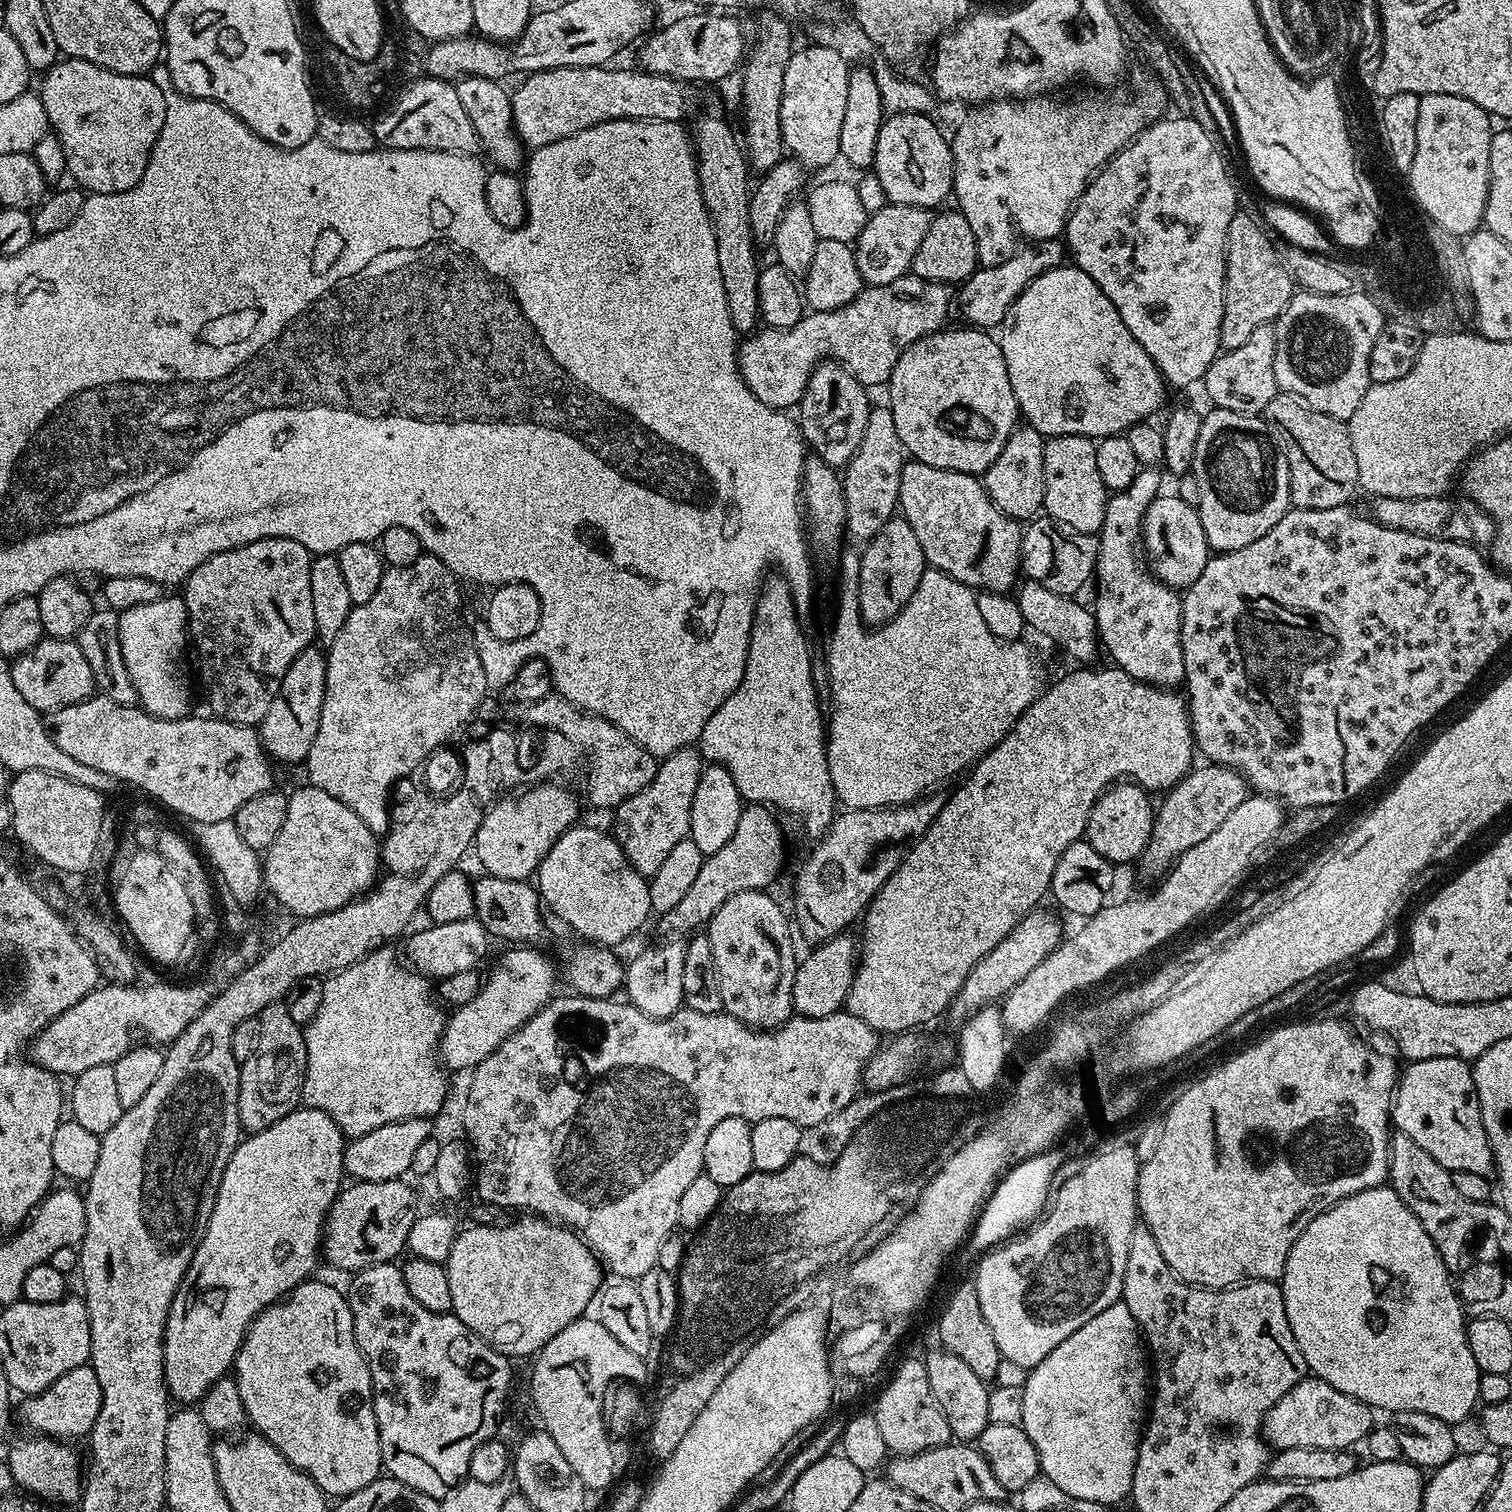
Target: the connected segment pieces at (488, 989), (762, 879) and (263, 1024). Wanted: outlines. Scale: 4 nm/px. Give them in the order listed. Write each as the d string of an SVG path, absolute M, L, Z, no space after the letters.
M512 946L509 947L509 952L505 954L504 957L501 958L500 961L497 962L496 965L493 966L492 969L489 970L488 976L483 977L480 989L478 990L478 994L474 994L474 998L470 998L470 1002L466 1002L465 1004L459 1005L455 1009L456 1012L447 1017L446 1023L444 1025L444 1033L442 1034L442 1038L440 1039L440 1046L438 1049L439 1059L442 1061L443 1067L445 1069L451 1070L451 1068L465 1068L465 1070L471 1070L476 1067L476 1065L481 1064L482 1061L485 1060L498 1047L501 1042L504 1041L510 1034L514 1034L514 1030L518 1030L522 1027L524 1023L526 1023L530 1018L534 1018L534 1014L538 1014L542 1009L548 1004L548 1001L553 999L554 991L552 992L552 987L555 986L556 980L558 984L558 972L551 968L548 965L548 960L543 956L540 952L535 952L537 949L532 946Z
M762 804L745 807L730 842L714 855L705 856L702 870L698 870L698 878L682 902L659 917L661 930L668 932L664 934L695 933L707 925L726 898L746 890L764 890L769 887L767 884L775 882L776 875L784 868L784 832L775 818L771 807Z
M284 1003L266 1006L258 1019L258 1046L249 1060L240 1065L238 1118L241 1129L248 1134L274 1126L274 1122L286 1118L286 1114L301 1107L300 1091L308 1069L304 1028L296 1024L294 1018L290 1018L290 1010L286 1010Z

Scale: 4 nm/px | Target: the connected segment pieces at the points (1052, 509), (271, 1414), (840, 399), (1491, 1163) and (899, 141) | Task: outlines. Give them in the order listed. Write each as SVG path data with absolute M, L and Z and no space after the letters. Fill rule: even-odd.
M1049 436L1044 442L1046 516L1073 533L1099 533L1106 518L1109 490L1098 474L1097 441L1091 436Z
M309 1278L303 1284L298 1285L288 1293L283 1300L268 1308L263 1308L257 1314L255 1320L248 1325L248 1331L244 1333L244 1340L240 1343L240 1349L236 1355L234 1365L234 1379L238 1386L238 1394L244 1403L244 1410L250 1424L255 1431L267 1438L277 1450L289 1460L298 1470L302 1470L324 1492L325 1497L343 1498L370 1486L370 1482L378 1479L382 1472L380 1462L380 1439L378 1438L378 1422L372 1409L372 1379L368 1363L364 1361L364 1355L360 1353L360 1347L354 1334L354 1318L350 1314L348 1297L343 1291L340 1292L332 1284L323 1284L317 1278Z
M827 360L819 364L808 379L807 388L798 405L798 427L813 455L822 458L832 467L845 467L864 437L872 409L866 392L867 387L835 361Z
M1428 1058L1411 1061L1406 1067L1393 1095L1390 1118L1395 1129L1413 1138L1446 1170L1452 1173L1467 1170L1491 1177L1495 1171L1495 1160L1481 1120L1471 1065L1456 1058Z
M898 112L889 115L878 130L878 146L874 150L871 171L876 172L876 180L884 191L884 200L890 204L909 204L919 208L935 209L944 199L953 195L952 191L952 149L947 135L940 133L931 115L923 112Z

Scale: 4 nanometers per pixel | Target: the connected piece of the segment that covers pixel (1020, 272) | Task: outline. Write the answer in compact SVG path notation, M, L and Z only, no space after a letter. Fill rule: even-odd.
M1061 239L1037 240L1026 244L1016 254L1011 253L1000 264L979 267L961 283L960 292L956 294L956 306L967 319L969 325L982 330L992 330L999 327L1008 313L1009 306L1016 301L1022 292L1036 277L1040 277L1050 269L1063 265L1066 256L1066 246Z

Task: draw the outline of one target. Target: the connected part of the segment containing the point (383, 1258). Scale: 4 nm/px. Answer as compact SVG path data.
M403 1179L386 1182L352 1182L341 1187L340 1192L331 1201L328 1208L328 1225L322 1228L322 1256L336 1268L347 1274L355 1274L375 1264L387 1264L397 1259L400 1251L404 1252L407 1236L414 1226L418 1210L416 1210L416 1192Z

